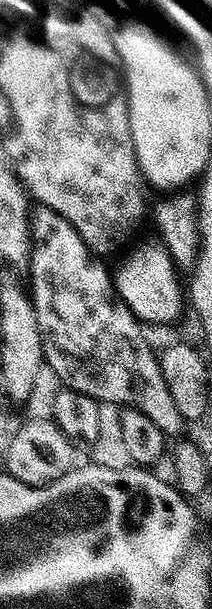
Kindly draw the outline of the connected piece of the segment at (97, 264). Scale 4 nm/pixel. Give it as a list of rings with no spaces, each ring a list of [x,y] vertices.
[[[33,207],[30,223],[32,251],[26,271],[32,275],[30,297],[44,348],[43,361],[54,368],[63,387],[78,390],[100,403],[137,408],[165,437],[179,437],[186,421],[178,414],[174,398],[170,398],[159,355],[152,353],[141,321],[116,293],[113,273],[104,265],[107,263],[91,252],[78,230],[54,210]]]

